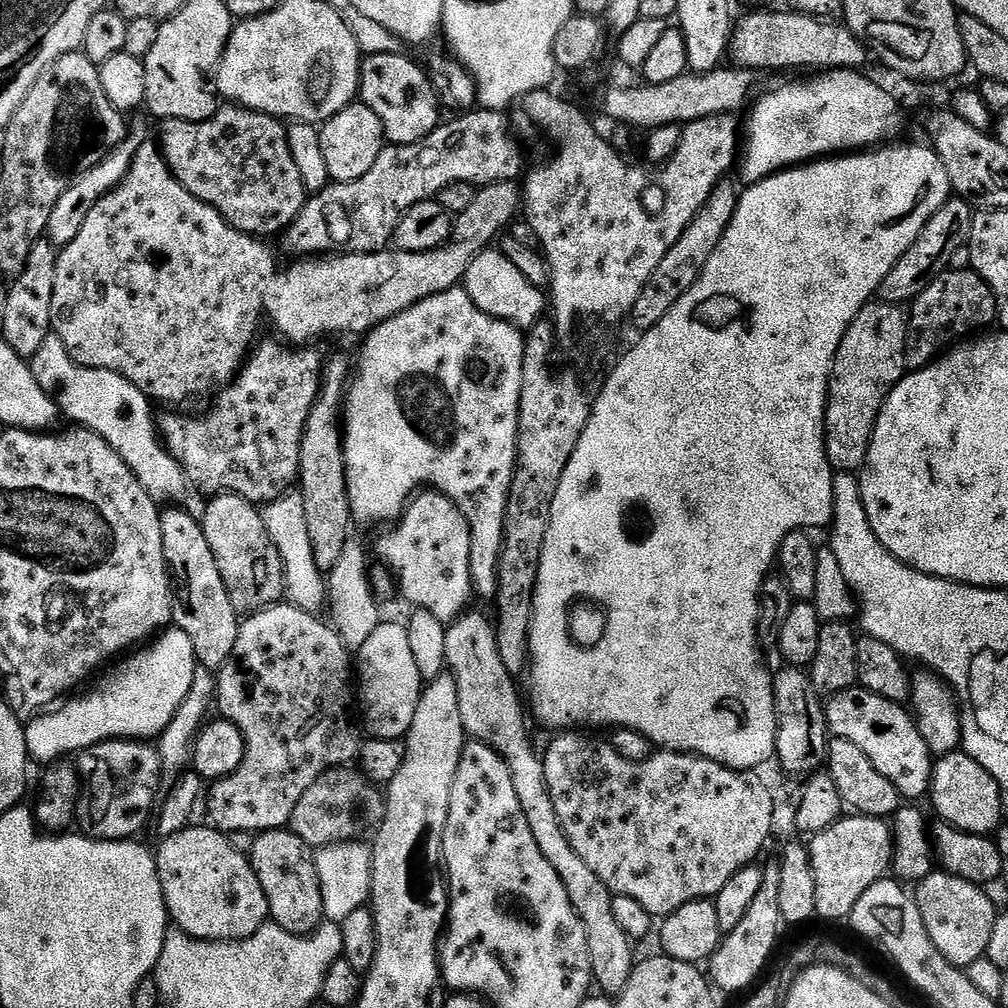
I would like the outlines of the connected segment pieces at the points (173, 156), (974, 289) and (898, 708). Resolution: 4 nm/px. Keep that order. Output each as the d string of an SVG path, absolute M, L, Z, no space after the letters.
M220 106L209 120L166 120L159 126L160 150L174 178L194 198L214 206L234 230L269 238L275 232L283 233L298 218L310 194L290 154L287 127L277 117L239 106Z
M945 270L937 280L930 282L930 286L926 286L926 290L922 290L922 294L911 301L904 355L905 369L925 368L957 342L987 329L984 328L987 324L997 323L996 299L992 297L992 291L986 286L984 279L971 270L952 271Z
M853 686L827 701L824 718L828 722L829 733L859 746L862 754L874 762L874 770L878 770L882 778L894 782L905 801L920 802L916 800L923 796L925 799L929 795L934 757L907 707L886 700L865 688Z

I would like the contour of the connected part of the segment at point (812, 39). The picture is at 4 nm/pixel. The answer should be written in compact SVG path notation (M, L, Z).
M791 10L784 12L756 12L732 29L728 43L728 56L737 68L751 69L757 74L764 72L784 72L787 68L816 68L812 70L835 70L837 68L863 69L870 60L870 53L855 34L843 22L819 20L813 16L803 16Z

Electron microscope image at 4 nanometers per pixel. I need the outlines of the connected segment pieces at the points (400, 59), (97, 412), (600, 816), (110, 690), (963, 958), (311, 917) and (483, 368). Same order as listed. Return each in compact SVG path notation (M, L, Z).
M391 52L364 56L360 65L359 103L378 114L388 144L417 144L442 123L442 105L429 73L404 55Z
M54 335L48 336L46 342L42 342L42 347L38 349L38 354L31 356L30 367L38 386L42 386L42 390L46 390L48 397L56 404L59 415L63 419L65 416L66 419L72 420L68 422L73 425L86 428L98 434L98 438L105 440L116 451L118 458L122 458L122 462L130 466L130 470L136 475L136 480L142 482L146 494L150 494L152 500L164 506L182 506L189 516L203 517L205 497L189 484L184 468L178 466L175 458L168 455L158 431L157 417L155 415L152 417L153 401L149 400L146 394L142 394L142 390L138 390L134 382L122 378L122 374L114 374L114 370L98 370L74 362L66 346L62 346L62 338Z
M568 730L560 736L548 748L548 753L543 753L544 773L546 774L546 786L550 790L550 798L554 798L554 814L570 842L574 846L574 854L602 878L602 882L611 892L617 896L634 898L634 902L639 902L641 906L646 906L646 910L653 918L663 918L669 916L678 906L686 906L686 902L695 900L712 900L738 874L738 870L749 867L752 860L764 848L764 843L768 840L768 835L772 832L772 815L776 808L772 805L772 792L756 777L757 773L752 770L737 770L727 768L718 762L708 760L705 756L693 756L687 752L670 752L667 750L653 751L646 762L626 762L626 758L618 758L614 754L611 743L599 744L596 740L591 740L591 735L581 734L576 730Z
M169 627L151 642L125 655L112 670L108 681L93 692L77 695L72 698L77 700L69 699L55 710L45 711L27 721L24 737L33 761L41 760L41 765L47 766L54 760L93 748L104 740L155 741L162 730L170 726L170 718L178 714L178 706L186 702L186 694L190 694L190 686L194 686L198 671L194 642L190 642L181 628Z
M933 870L915 889L914 899L926 922L926 934L938 946L938 950L956 968L971 969L975 960L984 960L992 931L996 925L998 908L992 905L985 889L943 870Z
M290 830L261 832L250 853L252 869L266 894L271 923L290 934L308 936L325 919L314 850Z
M463 287L451 288L442 294L434 294L430 298L426 298L422 302L418 302L414 306L410 306L410 310L402 310L402 314L398 314L394 318L390 318L386 322L382 322L371 332L363 337L364 345L360 348L360 361L355 361L354 375L351 377L344 402L344 411L342 413L342 431L344 433L344 461L346 462L346 490L350 502L350 510L352 511L352 519L357 525L360 524L384 524L380 526L388 526L400 519L404 515L405 508L408 507L413 496L417 495L421 490L431 486L435 491L440 492L446 498L450 498L458 506L458 510L462 510L462 514L468 520L470 526L470 534L472 535L472 567L480 570L480 568L488 568L488 592L495 594L498 590L498 558L502 550L502 542L504 541L504 519L506 518L506 502L508 501L508 491L510 490L510 482L512 475L516 469L516 439L518 438L518 414L520 413L520 399L522 398L522 370L524 369L524 341L525 333L519 328L515 328L513 324L507 324L504 320L494 318L490 314L486 314L482 310L478 310L478 306L474 306L474 302L470 298L470 294L464 291Z

